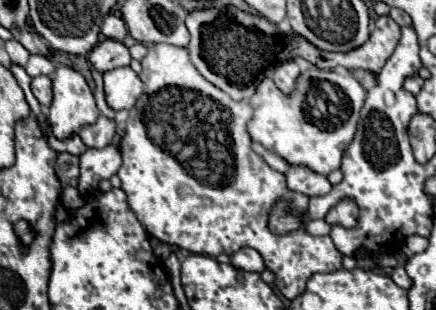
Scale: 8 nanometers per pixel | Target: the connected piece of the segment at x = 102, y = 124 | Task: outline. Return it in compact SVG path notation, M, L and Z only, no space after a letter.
M99 116L95 124L81 128L79 136L87 148L105 148L115 136L115 122L107 120L105 116Z

